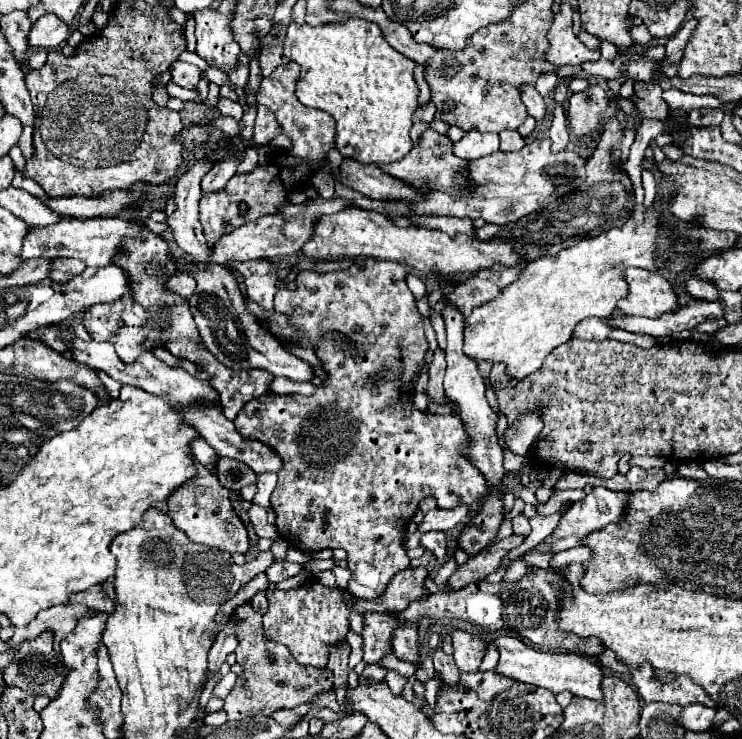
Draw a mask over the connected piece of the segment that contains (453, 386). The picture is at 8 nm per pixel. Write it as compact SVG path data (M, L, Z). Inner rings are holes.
M451 302L445 304L443 310L443 320L445 320L445 328L447 328L447 374L445 374L445 394L447 398L453 398L453 402L461 408L461 420L465 424L465 430L469 434L469 460L475 462L477 468L481 468L481 472L485 474L489 488L497 488L501 486L501 480L505 478L505 468L503 468L503 454L501 454L501 446L497 440L497 412L493 412L493 408L489 406L487 398L485 398L485 382L477 372L475 362L463 354L463 330L465 330L465 316L463 312L459 312Z

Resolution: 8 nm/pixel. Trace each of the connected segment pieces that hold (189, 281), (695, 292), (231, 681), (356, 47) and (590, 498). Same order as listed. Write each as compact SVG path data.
M175 274L173 278L167 280L167 288L187 302L195 292L195 280L191 274Z
M689 278L685 292L691 294L693 298L701 298L701 300L717 300L719 298L719 288L715 286L715 282L709 282L705 278Z
M229 672L227 676L223 676L223 678L219 680L219 684L215 686L213 694L219 696L219 698L225 698L225 696L233 690L233 686L235 686L235 678L237 678L237 674L233 674L233 672Z
M349 18L345 22L331 22L331 24L317 24L309 26L307 22L297 24L291 22L285 36L283 54L301 64L301 76L297 82L297 98L301 104L309 108L319 108L329 112L337 122L337 150L345 158L353 158L363 164L389 164L403 158L413 142L409 130L413 126L413 112L417 110L419 86L415 82L415 68L417 64L391 48L385 40L381 28L373 22L361 18Z
M603 486L593 488L593 492L585 496L585 500L571 504L571 508L561 516L559 526L549 536L553 540L553 546L549 550L543 550L541 546L537 546L537 550L539 552L561 552L561 550L569 550L569 548L581 546L583 540L589 534L593 534L593 532L609 526L609 524L619 524L625 518L625 512L627 512L627 506L629 506L629 496L631 496L629 492L611 492L611 490L603 488Z

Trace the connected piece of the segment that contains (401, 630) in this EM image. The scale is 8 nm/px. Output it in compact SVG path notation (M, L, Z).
M405 624L399 626L393 634L393 652L397 658L417 664L419 652L417 652L417 626Z

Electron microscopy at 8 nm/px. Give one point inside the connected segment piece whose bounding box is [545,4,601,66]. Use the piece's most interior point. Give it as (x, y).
(566, 48)

